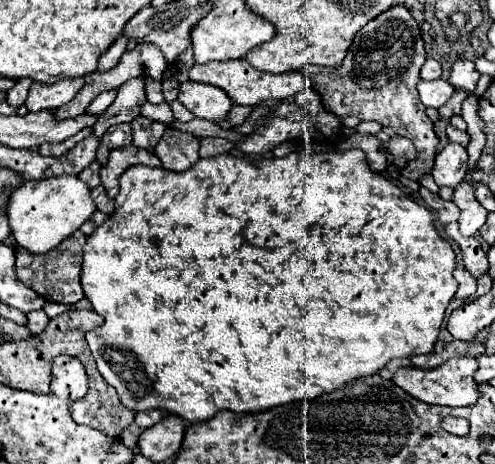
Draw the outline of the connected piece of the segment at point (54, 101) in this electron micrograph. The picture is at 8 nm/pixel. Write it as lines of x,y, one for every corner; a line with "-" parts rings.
65,78
59,80
57,84
41,84
33,82
29,96
25,100
25,106
29,112
39,112
39,110
53,110
69,100
75,98
75,94
81,90
83,78

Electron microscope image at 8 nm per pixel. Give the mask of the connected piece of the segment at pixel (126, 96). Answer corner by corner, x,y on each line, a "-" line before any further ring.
145,76
127,80
119,90
115,102
99,116
97,124
93,126
95,136
103,136
115,124
129,124
133,118
141,114
141,106
145,102

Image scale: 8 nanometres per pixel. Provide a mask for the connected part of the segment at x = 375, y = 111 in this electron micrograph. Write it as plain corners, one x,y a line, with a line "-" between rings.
397,4
391,6
389,10
381,12
377,18
373,18
371,22
367,22
355,36
345,60
341,68
317,68
317,66
305,66
299,72
305,74
307,84
321,96
321,104
327,112
333,112
335,116
357,116
359,120
375,120
383,126
389,126
395,134
409,138
415,148
417,148
417,160
407,162
407,166
401,170
401,174
409,180
419,180
421,174
431,172
433,168
433,160
437,154
437,144
439,138
433,132
433,122
427,118
425,114
425,106
421,104
419,96
417,96
417,82
419,78
419,70
425,62
425,48
423,48
423,40
421,40
421,30
417,20
411,16
411,12

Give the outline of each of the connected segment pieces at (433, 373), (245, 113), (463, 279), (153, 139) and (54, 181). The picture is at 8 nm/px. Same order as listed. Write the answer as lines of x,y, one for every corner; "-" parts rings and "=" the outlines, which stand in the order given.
471,356
451,358
439,368
421,370
421,368
399,368
393,376
393,382
403,388
409,396
425,402
425,404
439,404
439,406
471,406
479,398
477,382
473,380
473,372
477,370
477,360
=
233,104
228,114
227,120
233,126
240,125
249,117
254,109
254,106
242,106
=
457,268
453,276
459,282
459,288
455,292
455,298
461,298
461,300
471,298
475,294
475,290
477,290
477,280
473,276
469,276
469,272
465,272
463,268
=
139,116
137,120
131,122
131,128
133,128
133,144
137,148
155,148
157,146
157,140
161,140
161,136
165,134
167,130
167,124
161,124
161,122
153,122
145,116
=
61,174
55,178
45,178
39,182
27,182
17,188
11,196
7,218
17,244
33,254
47,254
57,248
65,238
81,228
87,220
91,220
95,212
95,202
89,196
89,188
71,174

